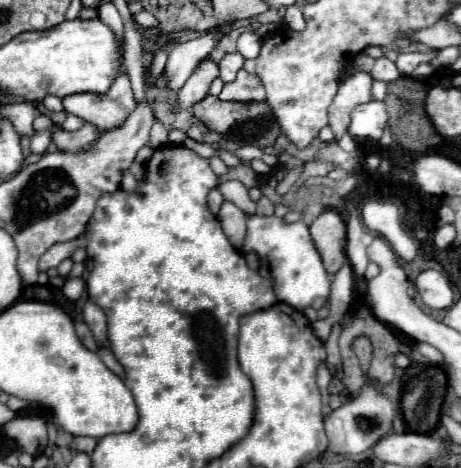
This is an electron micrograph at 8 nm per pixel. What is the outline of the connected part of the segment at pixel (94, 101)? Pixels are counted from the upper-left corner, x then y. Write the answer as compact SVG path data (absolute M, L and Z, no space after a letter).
M124 71L120 77L116 77L114 85L108 89L108 93L76 93L62 99L66 113L72 113L84 121L94 123L96 127L104 131L120 129L124 121L128 119L128 113L136 109L136 101L132 97L130 79Z

